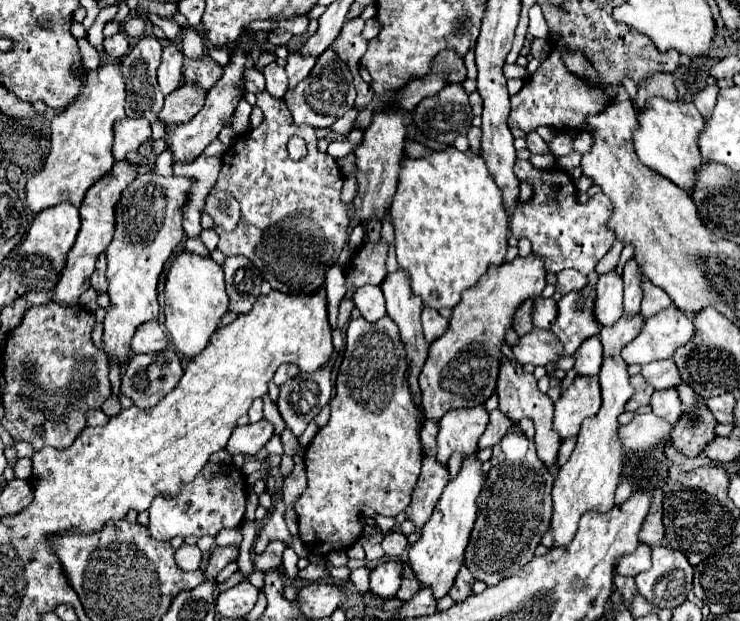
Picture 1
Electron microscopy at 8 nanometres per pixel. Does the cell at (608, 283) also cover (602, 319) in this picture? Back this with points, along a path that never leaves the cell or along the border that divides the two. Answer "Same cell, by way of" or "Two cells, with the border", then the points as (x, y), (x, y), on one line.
Same cell, by way of (609, 302)

